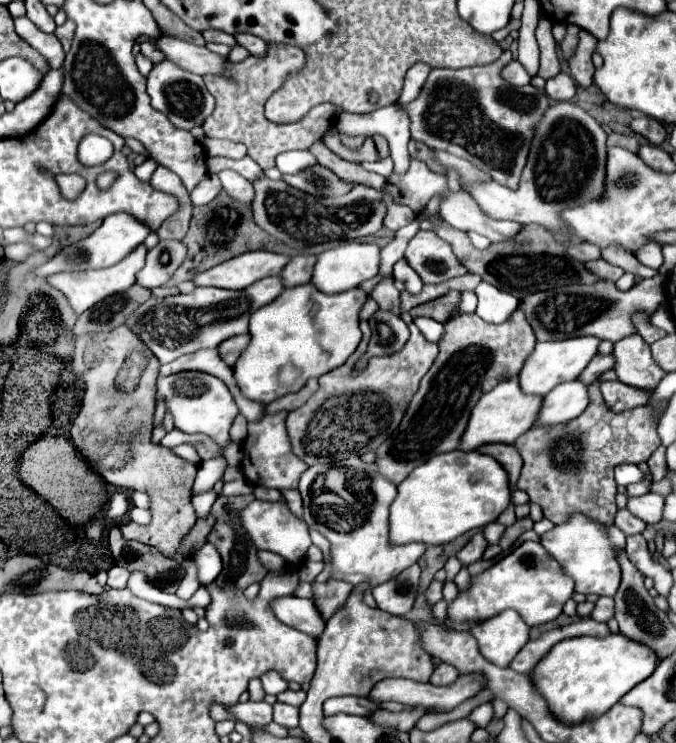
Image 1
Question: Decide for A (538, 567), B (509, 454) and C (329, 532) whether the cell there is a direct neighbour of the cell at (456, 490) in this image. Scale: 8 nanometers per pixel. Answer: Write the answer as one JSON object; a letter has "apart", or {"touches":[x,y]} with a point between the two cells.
{"A":"apart","B":{"touches":[500,464]},"C":{"touches":[388,526]}}

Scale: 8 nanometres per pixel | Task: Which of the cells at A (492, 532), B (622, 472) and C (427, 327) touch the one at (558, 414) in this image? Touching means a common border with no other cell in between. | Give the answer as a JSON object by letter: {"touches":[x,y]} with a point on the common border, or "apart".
{"A":"apart","B":"apart","C":"apart"}

